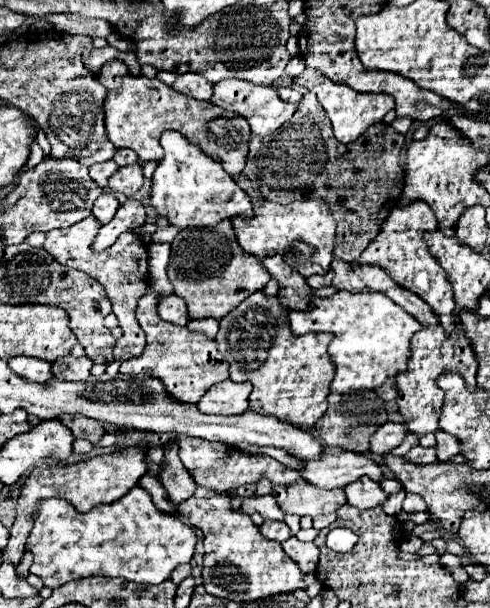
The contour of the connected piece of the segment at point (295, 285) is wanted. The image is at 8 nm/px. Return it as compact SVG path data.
M273 255L267 257L265 261L261 261L263 267L271 273L271 277L279 283L279 301L287 307L287 309L311 309L311 287L305 283L305 279L291 269L281 255Z

